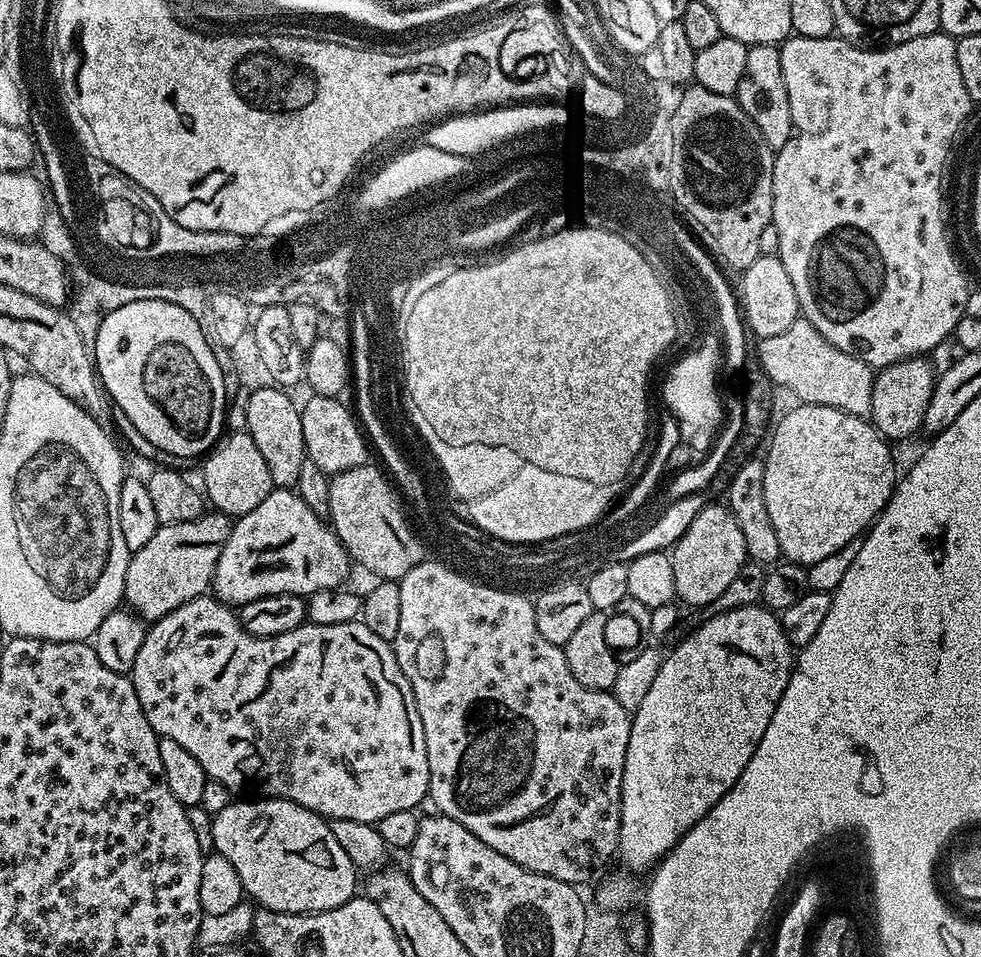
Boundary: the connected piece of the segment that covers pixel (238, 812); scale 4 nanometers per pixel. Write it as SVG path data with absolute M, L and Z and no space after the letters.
M252 799L256 800L244 800L241 804L231 802L221 813L212 817L212 847L227 858L230 866L234 866L249 901L270 912L307 914L334 910L357 895L357 868L338 844L338 839L334 838L331 823L325 817L289 800Z

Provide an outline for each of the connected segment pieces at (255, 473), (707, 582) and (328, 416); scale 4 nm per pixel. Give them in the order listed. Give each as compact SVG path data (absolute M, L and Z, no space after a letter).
M244 430L230 432L203 457L202 492L207 503L211 507L212 504L216 507L213 509L217 513L229 518L239 518L250 510L254 510L254 506L258 506L262 498L271 494L274 485L270 478L270 470L266 470L266 462L262 458L262 453L258 451L258 446L254 446L254 438L250 438Z
M713 502L704 508L690 522L690 530L682 534L682 538L670 549L674 566L674 586L677 597L694 607L703 604L715 605L716 599L734 582L734 578L742 570L748 560L746 538L742 538L742 530L738 530L738 522L727 506Z
M312 394L309 397L300 408L307 459L313 460L327 474L345 472L365 463L369 459L370 448L353 409L348 409L340 398L332 394Z

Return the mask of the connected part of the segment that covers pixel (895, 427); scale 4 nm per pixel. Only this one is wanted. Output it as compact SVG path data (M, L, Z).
M913 358L900 360L889 368L881 368L875 373L872 383L871 423L877 432L889 441L904 440L921 431L923 415L926 414L934 383L934 372L927 359Z

